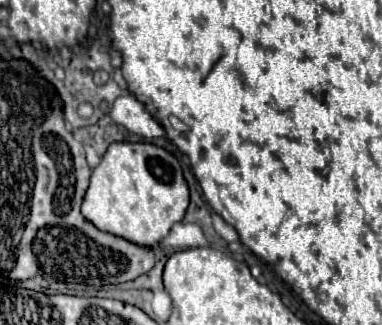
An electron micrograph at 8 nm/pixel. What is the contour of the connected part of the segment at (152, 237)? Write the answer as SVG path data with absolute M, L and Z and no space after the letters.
M112 143L100 165L92 169L82 213L100 231L140 247L160 247L174 223L180 223L190 203L190 189L178 159L152 143Z

